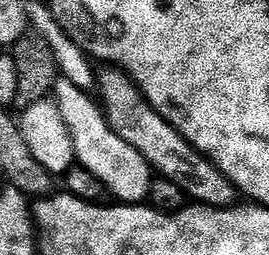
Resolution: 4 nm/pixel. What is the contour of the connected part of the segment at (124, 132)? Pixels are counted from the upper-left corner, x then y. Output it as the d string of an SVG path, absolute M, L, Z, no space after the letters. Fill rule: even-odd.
M105 66L96 73L95 92L105 113L109 129L127 146L135 146L157 176L173 180L190 201L206 208L227 208L239 200L237 188L199 150L195 150L162 116L150 106L147 98L129 74L116 66Z

